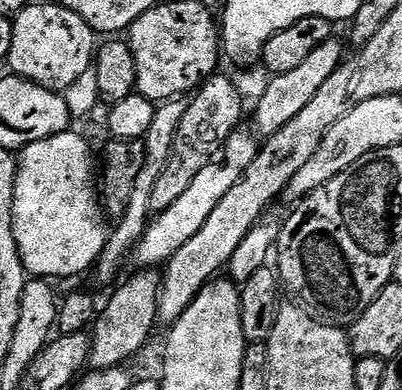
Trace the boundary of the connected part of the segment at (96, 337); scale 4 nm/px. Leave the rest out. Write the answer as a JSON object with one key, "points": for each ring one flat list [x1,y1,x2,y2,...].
{"points":[[145,267,137,272,141,273,135,274,130,281,122,280,116,286,118,289,97,314,91,329,93,351,89,356,90,370,116,369,129,363,125,361,131,360,148,343,153,328,158,328,157,296,161,293,162,274,153,267]]}

